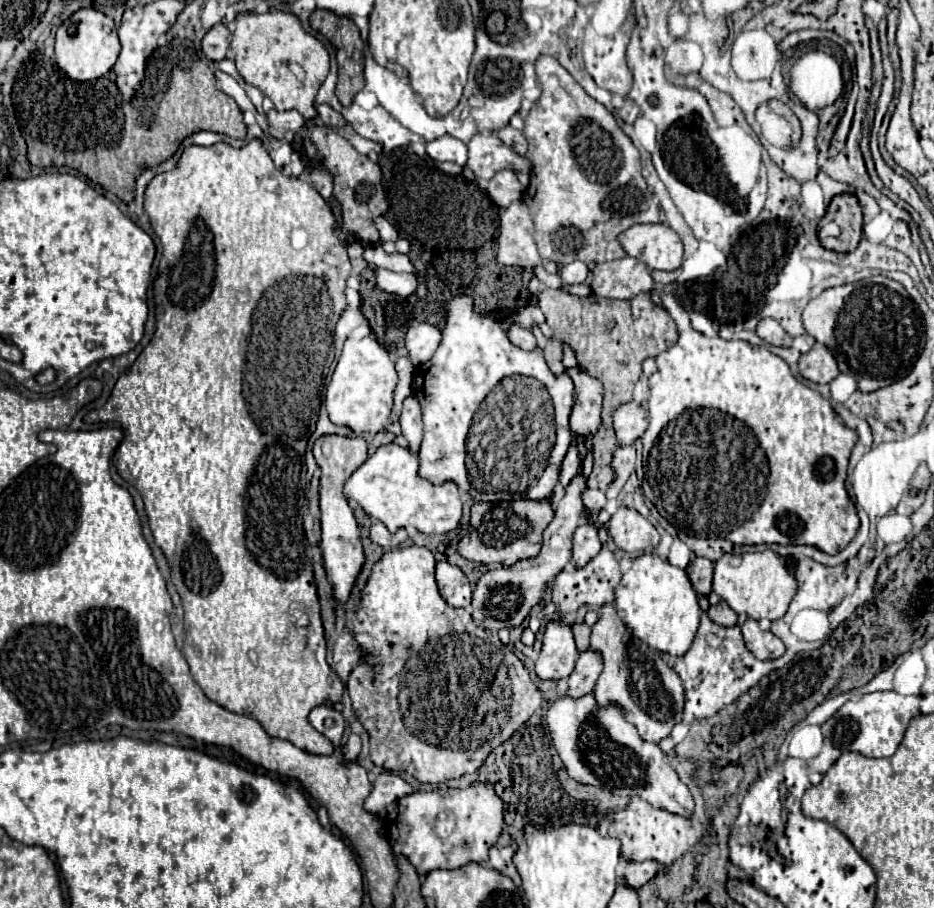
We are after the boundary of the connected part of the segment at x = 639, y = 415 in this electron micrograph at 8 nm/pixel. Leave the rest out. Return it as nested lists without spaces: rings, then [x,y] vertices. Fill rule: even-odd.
[[[635,400],[619,406],[613,414],[613,424],[619,444],[633,444],[649,426],[649,410]]]

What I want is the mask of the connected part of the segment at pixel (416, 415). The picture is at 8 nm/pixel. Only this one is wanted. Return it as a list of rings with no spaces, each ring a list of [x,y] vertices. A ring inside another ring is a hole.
[[[413,394],[403,400],[403,414],[399,424],[401,424],[403,436],[409,442],[409,450],[417,452],[423,436],[423,420],[421,420],[421,406],[417,404],[417,398]]]

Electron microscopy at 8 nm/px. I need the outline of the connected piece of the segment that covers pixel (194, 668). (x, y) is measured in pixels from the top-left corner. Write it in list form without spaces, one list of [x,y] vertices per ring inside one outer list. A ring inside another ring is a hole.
[[[253,138],[251,142],[247,142],[245,146],[241,148],[233,148],[225,142],[219,142],[219,144],[213,144],[213,146],[189,146],[183,150],[177,166],[171,170],[171,172],[163,172],[163,174],[157,174],[147,190],[145,190],[145,212],[149,214],[151,218],[151,226],[155,230],[155,234],[161,238],[161,244],[163,244],[163,258],[159,262],[159,274],[155,278],[155,284],[153,284],[153,294],[155,294],[155,312],[157,312],[157,330],[155,330],[155,336],[151,338],[149,346],[139,354],[139,358],[133,362],[131,370],[123,372],[119,376],[119,380],[115,382],[115,388],[107,400],[107,404],[99,410],[99,418],[105,420],[105,418],[115,418],[119,420],[119,424],[123,426],[123,442],[119,444],[117,452],[115,452],[115,466],[117,466],[117,472],[119,476],[127,482],[127,484],[133,484],[137,488],[137,492],[141,494],[143,502],[145,502],[145,512],[147,512],[147,518],[149,518],[149,526],[153,530],[153,536],[155,536],[155,544],[163,550],[167,562],[169,562],[169,568],[171,568],[171,580],[183,600],[183,610],[185,610],[185,644],[183,644],[183,656],[191,668],[191,674],[195,678],[195,682],[201,686],[201,690],[205,692],[205,696],[213,702],[217,702],[219,706],[235,712],[235,714],[243,714],[243,716],[249,716],[253,718],[255,714],[255,720],[265,728],[265,732],[273,738],[281,738],[281,740],[289,740],[291,744],[295,744],[297,748],[309,752],[309,754],[319,754],[319,756],[331,756],[333,754],[333,744],[327,736],[323,736],[321,732],[317,732],[311,722],[309,722],[309,712],[321,704],[337,704],[341,702],[341,696],[343,696],[343,682],[339,680],[339,676],[329,668],[329,664],[325,662],[325,632],[323,632],[323,624],[321,624],[321,614],[319,614],[319,598],[317,598],[317,586],[315,586],[315,580],[313,580],[313,568],[311,568],[311,562],[307,558],[307,542],[305,542],[305,532],[303,532],[303,516],[301,516],[301,496],[303,496],[303,490],[305,486],[299,482],[299,476],[301,476],[301,466],[303,466],[303,458],[305,458],[305,448],[307,448],[307,440],[309,436],[313,434],[315,430],[315,422],[317,422],[317,416],[319,416],[319,392],[323,388],[323,382],[325,382],[325,364],[327,364],[327,354],[333,346],[333,330],[335,330],[335,324],[339,322],[341,314],[345,312],[347,308],[347,302],[345,302],[345,282],[349,278],[349,272],[351,272],[351,264],[349,264],[349,256],[347,256],[347,248],[345,244],[341,244],[337,240],[337,234],[335,234],[335,214],[333,210],[329,208],[327,200],[305,180],[301,178],[291,178],[291,176],[283,176],[279,174],[279,170],[275,168],[271,156],[267,154],[267,150],[263,148],[263,142],[259,138]],[[293,602],[299,602],[299,604],[305,604],[309,606],[309,614],[311,614],[311,630],[307,628],[297,628],[291,620],[291,612],[289,612],[289,606]]]

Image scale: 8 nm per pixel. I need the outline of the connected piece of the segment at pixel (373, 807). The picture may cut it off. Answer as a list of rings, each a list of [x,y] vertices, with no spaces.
[[[381,772],[375,778],[373,790],[369,794],[369,798],[365,800],[365,808],[373,814],[385,816],[385,806],[391,802],[397,802],[401,796],[413,794],[413,792],[421,792],[417,788],[413,788],[411,784],[407,784],[401,776],[393,774],[393,772]]]

